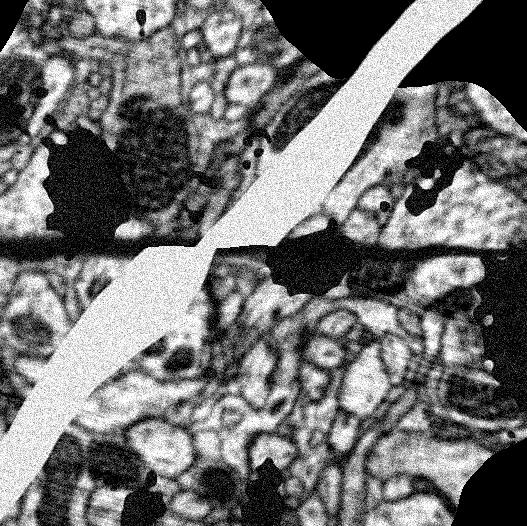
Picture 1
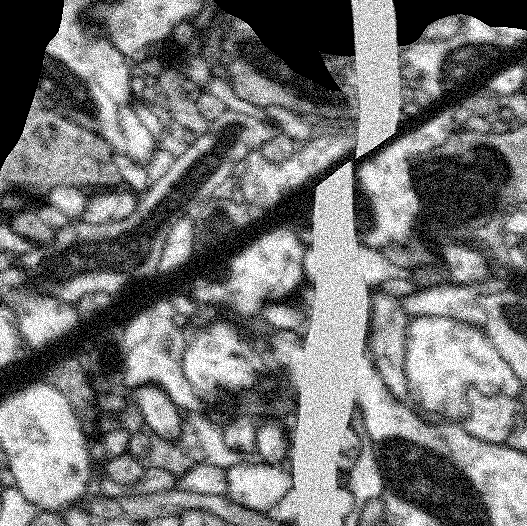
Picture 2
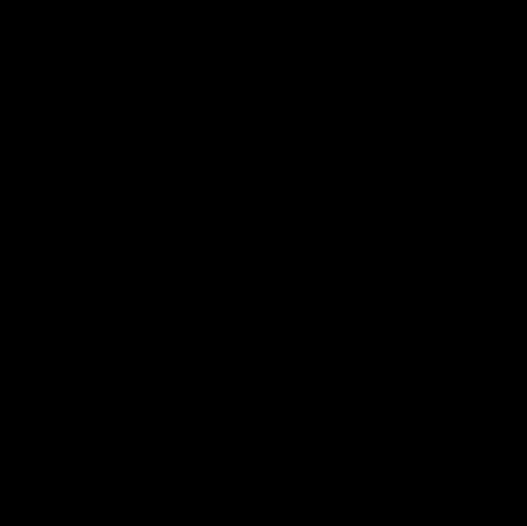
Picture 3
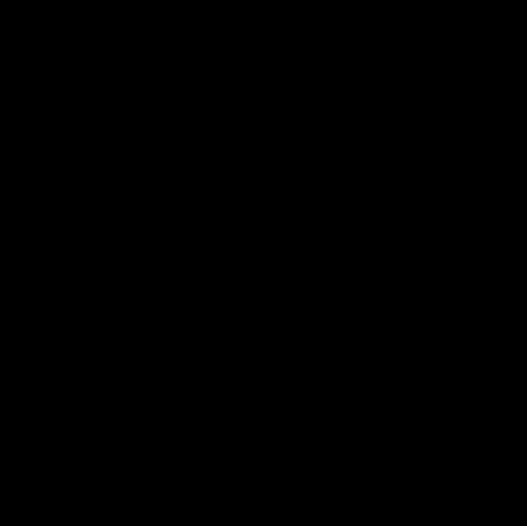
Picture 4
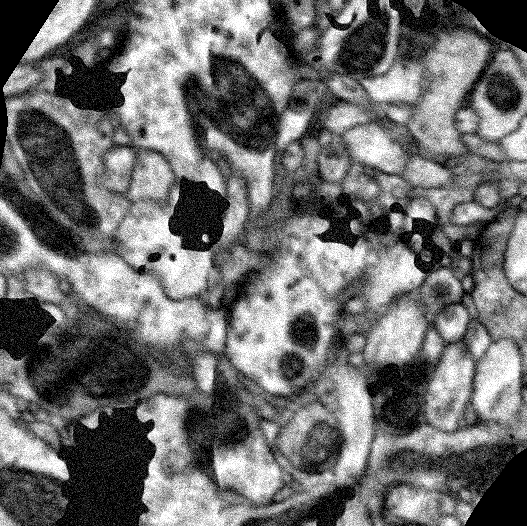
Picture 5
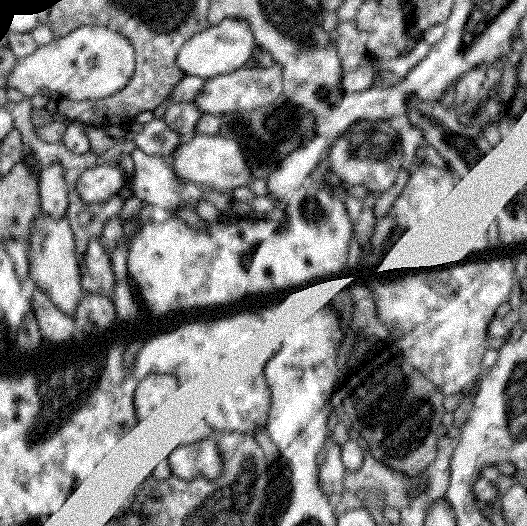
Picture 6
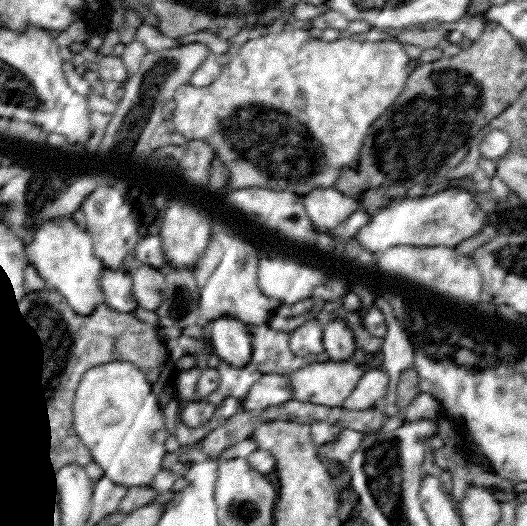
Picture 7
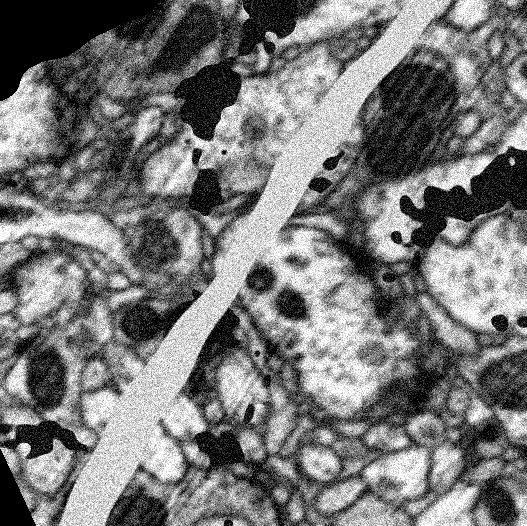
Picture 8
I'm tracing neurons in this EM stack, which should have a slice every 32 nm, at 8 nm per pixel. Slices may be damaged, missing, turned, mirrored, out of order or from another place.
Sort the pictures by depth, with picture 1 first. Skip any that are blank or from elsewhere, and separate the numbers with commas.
1, 2, 7, 5, 6, 8

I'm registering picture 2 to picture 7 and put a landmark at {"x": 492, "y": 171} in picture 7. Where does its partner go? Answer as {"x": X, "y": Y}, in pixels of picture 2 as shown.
{"x": 510, "y": 241}

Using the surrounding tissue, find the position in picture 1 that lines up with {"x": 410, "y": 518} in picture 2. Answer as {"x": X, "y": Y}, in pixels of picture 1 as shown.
{"x": 422, "y": 289}

